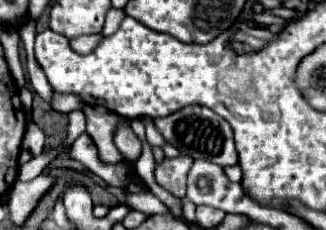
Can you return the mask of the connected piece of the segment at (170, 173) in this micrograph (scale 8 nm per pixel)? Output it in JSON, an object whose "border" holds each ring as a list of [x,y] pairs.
{"border":[[[178,156],[178,158],[164,158],[162,164],[156,166],[156,182],[172,192],[174,196],[182,198],[186,194],[186,174],[192,166],[190,156]]]}

